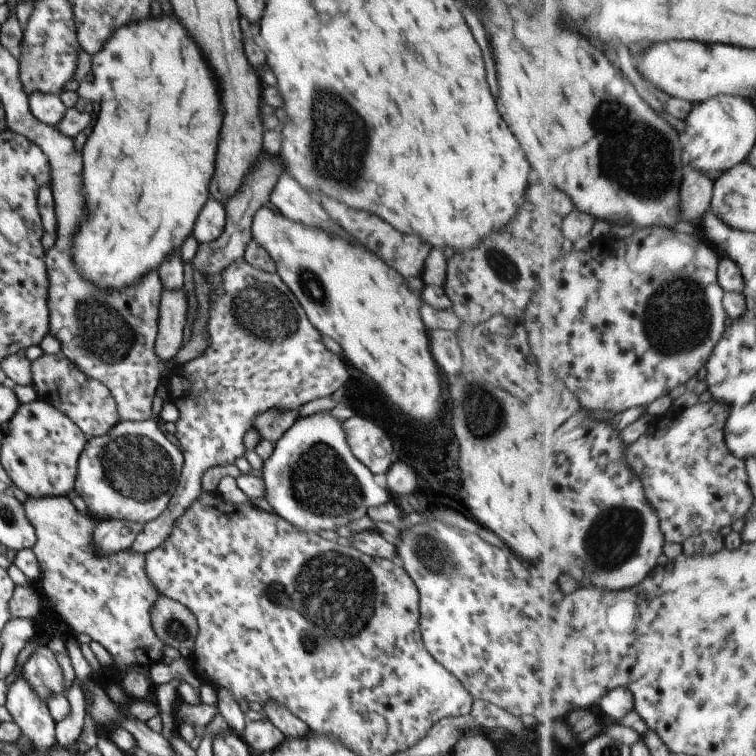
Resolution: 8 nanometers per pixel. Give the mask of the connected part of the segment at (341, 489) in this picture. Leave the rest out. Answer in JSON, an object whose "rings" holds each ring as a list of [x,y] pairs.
{"rings":[[[326,410],[312,416],[298,417],[294,421],[286,434],[276,442],[272,456],[264,461],[261,478],[264,480],[265,499],[270,508],[300,532],[336,530],[366,516],[370,506],[380,506],[394,500],[381,480],[352,454],[342,422]]]}

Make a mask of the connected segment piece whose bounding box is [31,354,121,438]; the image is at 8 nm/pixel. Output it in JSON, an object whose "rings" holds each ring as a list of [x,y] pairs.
{"rings":[[[43,354],[31,362],[33,389],[40,401],[50,403],[80,427],[87,438],[98,438],[111,432],[121,421],[117,404],[110,390],[99,380],[88,378],[74,362],[63,354]]]}

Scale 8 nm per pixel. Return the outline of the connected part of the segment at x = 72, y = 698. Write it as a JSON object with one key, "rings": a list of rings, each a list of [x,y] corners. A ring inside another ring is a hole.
{"rings":[[[73,680],[70,690],[65,695],[71,706],[71,713],[64,720],[56,723],[55,737],[58,746],[70,748],[79,738],[86,718],[86,703],[82,688]]]}

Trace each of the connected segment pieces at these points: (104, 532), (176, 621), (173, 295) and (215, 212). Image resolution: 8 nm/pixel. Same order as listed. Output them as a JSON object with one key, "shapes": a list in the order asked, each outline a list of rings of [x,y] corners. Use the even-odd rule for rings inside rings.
{"shapes":[[[[114,518],[102,519],[92,534],[94,550],[100,556],[110,556],[122,550],[129,550],[142,530],[144,530],[144,524],[140,522]]],[[[160,595],[160,598],[156,600],[156,604],[154,604],[152,610],[150,610],[150,616],[152,618],[152,628],[154,628],[156,636],[158,636],[164,644],[176,648],[182,657],[189,659],[192,656],[192,652],[194,652],[196,636],[198,636],[196,616],[177,600],[164,595]]],[[[185,287],[180,290],[163,290],[159,304],[159,319],[155,353],[159,360],[174,358],[184,342],[184,326],[188,313]]],[[[208,200],[196,219],[193,235],[198,243],[214,242],[224,234],[226,226],[225,205],[216,200]]]]}

